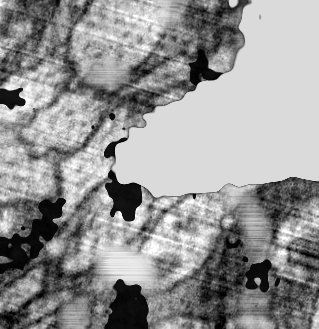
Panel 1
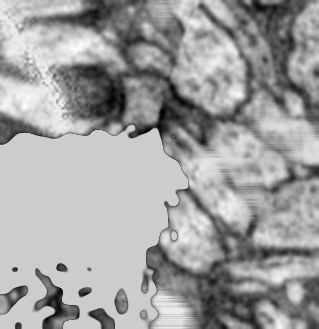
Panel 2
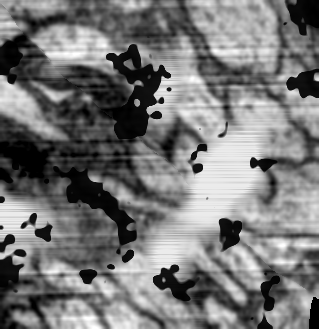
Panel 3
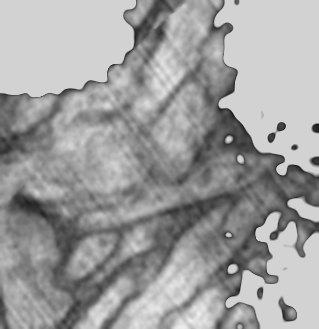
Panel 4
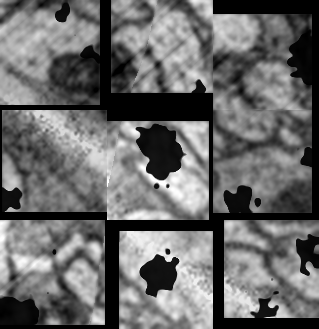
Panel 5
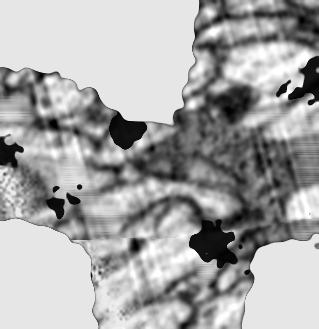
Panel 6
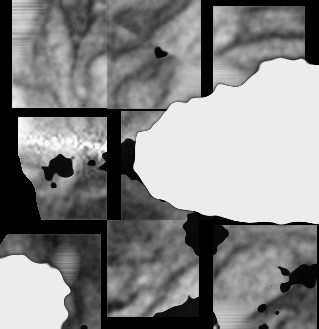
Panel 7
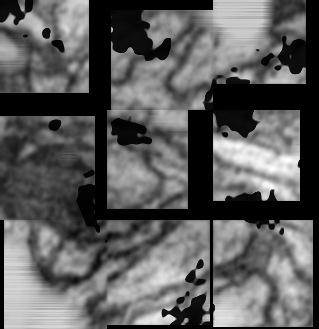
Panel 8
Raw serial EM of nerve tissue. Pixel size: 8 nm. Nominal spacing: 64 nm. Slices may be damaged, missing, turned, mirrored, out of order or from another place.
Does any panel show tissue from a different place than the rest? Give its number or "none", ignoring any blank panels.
none

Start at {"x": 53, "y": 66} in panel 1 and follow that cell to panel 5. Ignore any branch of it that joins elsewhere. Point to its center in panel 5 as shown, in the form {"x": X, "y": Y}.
{"x": 268, "y": 83}

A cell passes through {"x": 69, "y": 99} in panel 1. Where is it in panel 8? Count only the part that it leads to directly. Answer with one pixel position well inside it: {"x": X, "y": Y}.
{"x": 145, "y": 99}

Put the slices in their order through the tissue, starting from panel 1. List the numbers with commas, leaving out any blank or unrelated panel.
1, 2, 3, 4, 5, 6, 7, 8

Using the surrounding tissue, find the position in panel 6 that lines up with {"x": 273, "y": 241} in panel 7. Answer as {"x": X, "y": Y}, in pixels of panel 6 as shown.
{"x": 189, "y": 196}

